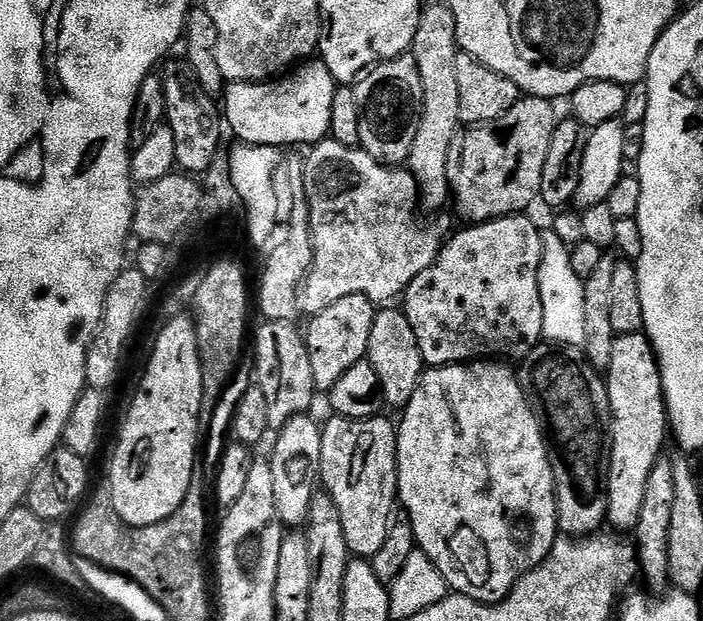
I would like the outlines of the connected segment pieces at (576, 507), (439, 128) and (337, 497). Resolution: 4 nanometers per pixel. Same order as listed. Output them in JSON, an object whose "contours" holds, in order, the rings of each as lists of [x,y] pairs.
{"contours":[[[[541,342],[519,361],[524,394],[536,413],[548,445],[556,487],[556,527],[565,537],[583,538],[601,531],[608,519],[610,425],[612,411],[605,377],[575,348]]],[[[447,3],[423,5],[410,54],[416,60],[418,74],[422,78],[422,110],[406,168],[416,179],[419,207],[423,211],[425,208],[428,212],[440,212],[444,203],[449,203],[450,200],[446,174],[446,162],[450,162],[450,146],[462,128],[456,69],[456,23],[452,9]]],[[[377,414],[366,418],[365,420],[348,420],[344,416],[333,415],[332,420],[323,421],[320,437],[322,438],[322,458],[320,459],[319,479],[322,481],[323,491],[327,492],[328,497],[334,502],[334,506],[338,508],[338,514],[342,518],[342,531],[346,534],[346,546],[349,553],[356,558],[371,558],[374,554],[378,554],[378,550],[382,550],[382,545],[386,542],[386,534],[388,533],[388,525],[394,519],[392,511],[398,508],[398,489],[396,486],[396,429],[397,425],[392,424],[384,417],[384,414]]]]}

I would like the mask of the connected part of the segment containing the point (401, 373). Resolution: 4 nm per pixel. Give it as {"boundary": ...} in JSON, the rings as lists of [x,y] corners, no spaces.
{"boundary":[[[388,306],[377,311],[374,330],[370,330],[370,346],[366,359],[378,374],[383,403],[396,410],[404,409],[410,398],[414,398],[414,390],[426,371],[426,365],[422,350],[418,346],[418,338],[399,307]]]}

